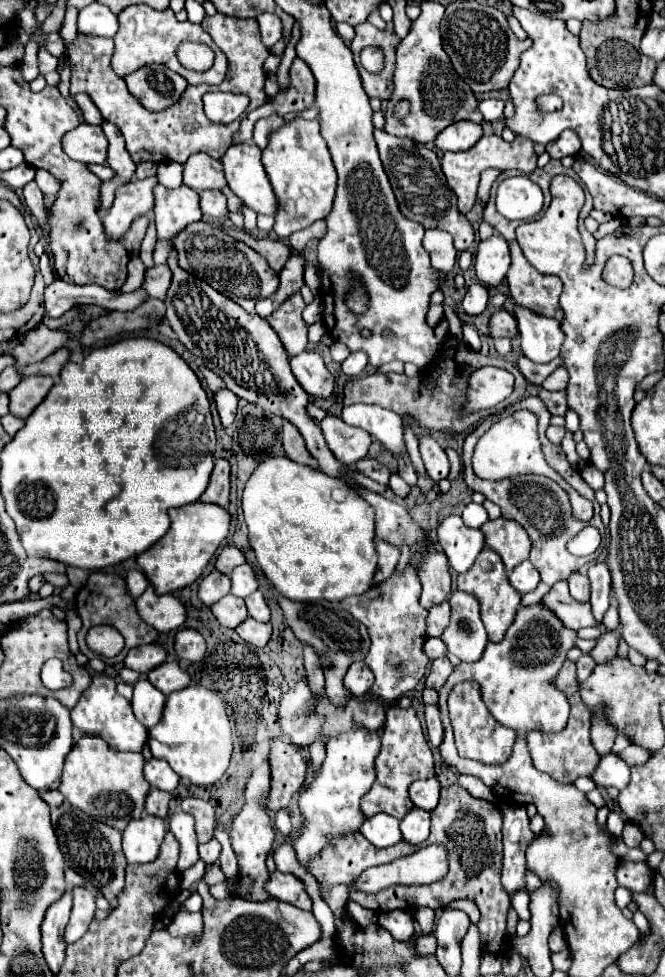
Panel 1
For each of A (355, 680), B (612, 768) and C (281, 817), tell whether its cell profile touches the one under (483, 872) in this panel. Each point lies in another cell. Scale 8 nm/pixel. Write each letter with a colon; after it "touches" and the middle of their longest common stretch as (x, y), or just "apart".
A: apart
B: apart
C: apart

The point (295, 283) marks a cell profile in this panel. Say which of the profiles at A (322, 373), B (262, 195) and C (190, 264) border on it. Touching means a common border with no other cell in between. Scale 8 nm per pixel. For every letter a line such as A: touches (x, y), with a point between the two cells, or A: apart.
A: apart
B: apart
C: touches (278, 285)

